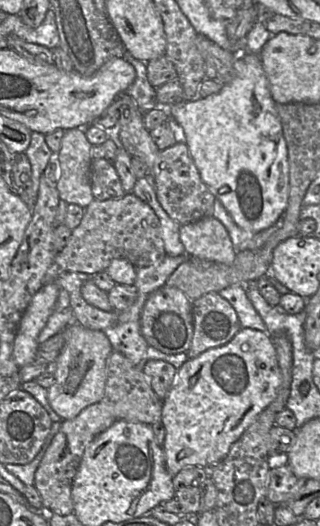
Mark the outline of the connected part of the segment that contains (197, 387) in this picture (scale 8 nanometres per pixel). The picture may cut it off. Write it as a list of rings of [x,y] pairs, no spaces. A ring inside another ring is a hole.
[[[242,328],[225,345],[188,359],[162,401],[163,451],[171,476],[185,467],[211,467],[221,461],[243,432],[276,398],[282,374],[272,336]]]

